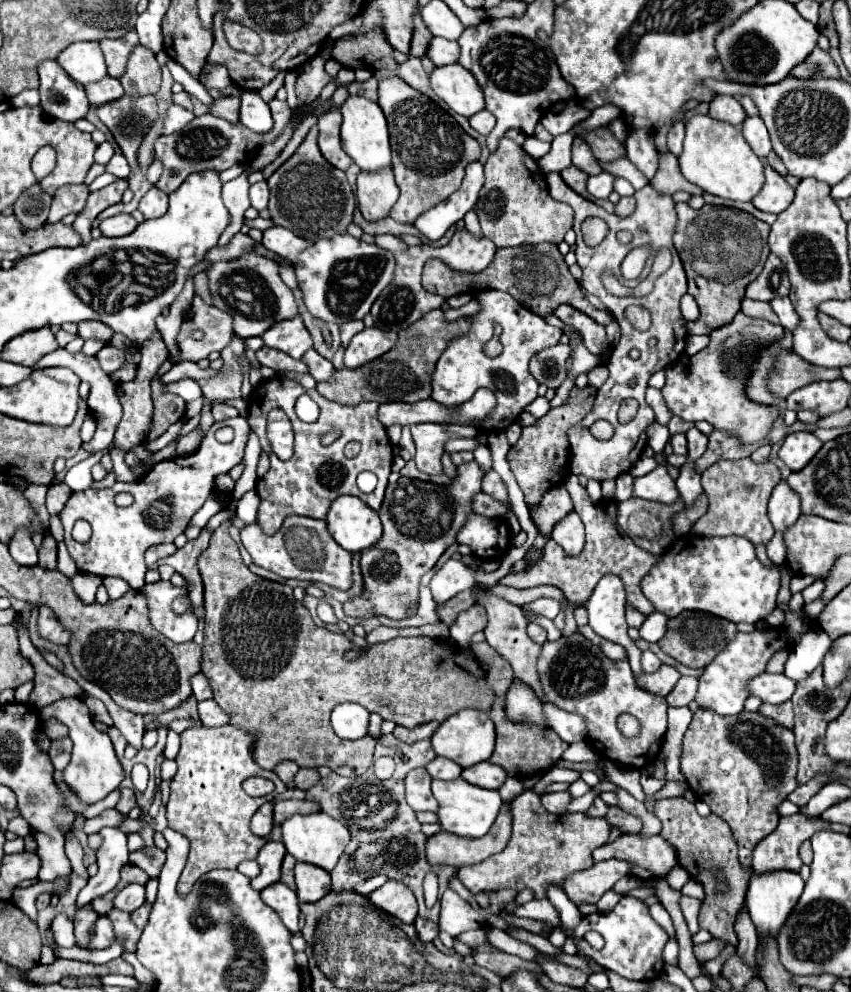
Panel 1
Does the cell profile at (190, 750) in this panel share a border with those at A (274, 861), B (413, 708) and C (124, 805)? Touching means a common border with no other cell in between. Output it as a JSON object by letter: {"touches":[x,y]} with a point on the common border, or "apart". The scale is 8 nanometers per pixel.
{"A":{"touches":[260,848]},"B":{"touches":[251,747]},"C":"apart"}

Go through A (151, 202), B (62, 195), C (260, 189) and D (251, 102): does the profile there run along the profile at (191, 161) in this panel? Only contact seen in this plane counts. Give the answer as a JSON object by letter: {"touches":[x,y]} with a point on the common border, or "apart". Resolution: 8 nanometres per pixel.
{"A":{"touches":[161,189]},"B":"apart","C":"apart","D":{"touches":[260,132]}}

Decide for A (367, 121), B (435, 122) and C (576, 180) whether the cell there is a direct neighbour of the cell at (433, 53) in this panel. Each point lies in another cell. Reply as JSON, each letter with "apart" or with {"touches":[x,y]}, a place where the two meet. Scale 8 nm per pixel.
{"A":"apart","B":"apart","C":"apart"}

